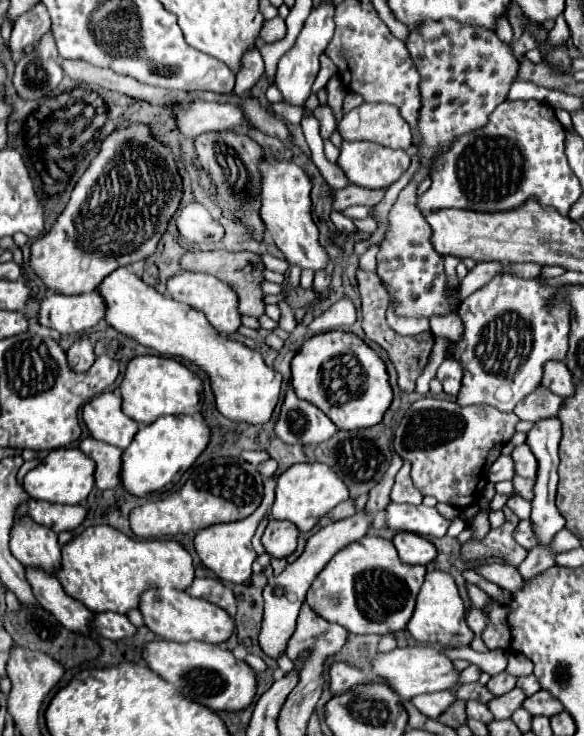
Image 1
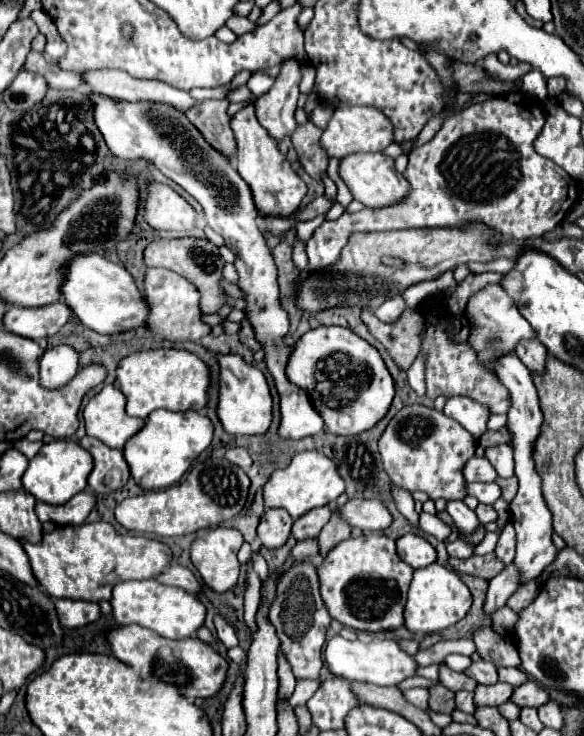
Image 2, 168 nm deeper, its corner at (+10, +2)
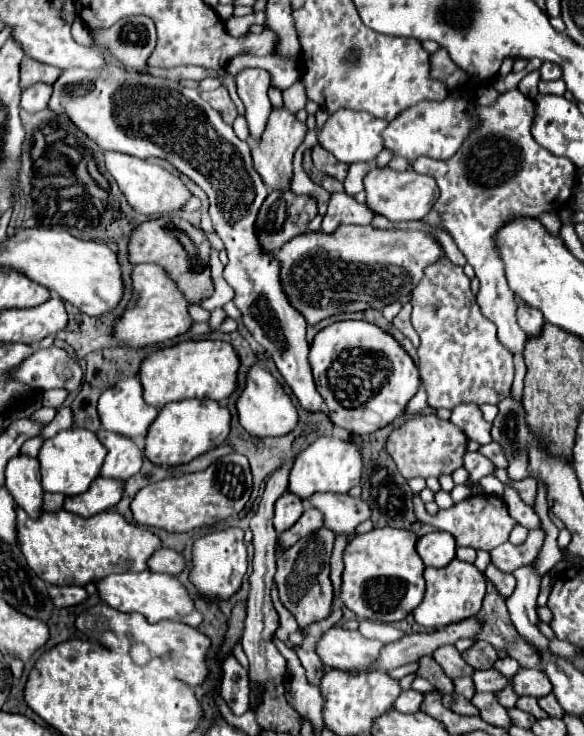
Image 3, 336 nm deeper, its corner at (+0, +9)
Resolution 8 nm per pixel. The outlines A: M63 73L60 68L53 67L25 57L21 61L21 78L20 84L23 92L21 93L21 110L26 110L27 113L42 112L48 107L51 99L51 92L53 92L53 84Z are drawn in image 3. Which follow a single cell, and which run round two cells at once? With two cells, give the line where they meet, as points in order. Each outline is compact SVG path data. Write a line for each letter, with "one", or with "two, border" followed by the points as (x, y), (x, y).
A: two, border (52, 84), (40, 80), (29, 84), (23, 90)

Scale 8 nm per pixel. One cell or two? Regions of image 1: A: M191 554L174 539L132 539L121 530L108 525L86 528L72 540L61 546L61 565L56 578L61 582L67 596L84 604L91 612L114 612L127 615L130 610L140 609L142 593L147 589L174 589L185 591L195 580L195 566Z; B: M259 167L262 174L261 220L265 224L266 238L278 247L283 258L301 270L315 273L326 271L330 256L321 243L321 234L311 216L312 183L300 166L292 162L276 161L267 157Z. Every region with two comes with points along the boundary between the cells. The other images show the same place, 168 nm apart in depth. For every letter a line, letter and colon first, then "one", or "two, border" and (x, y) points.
A: one
B: one

